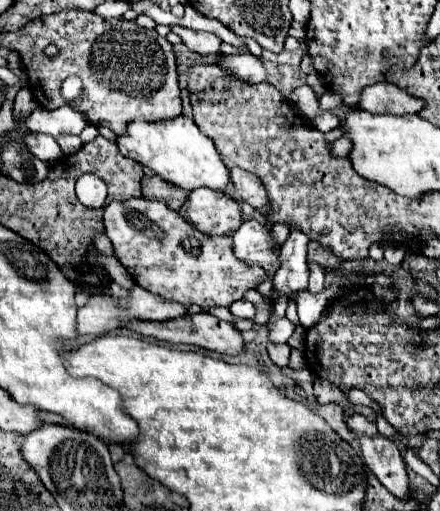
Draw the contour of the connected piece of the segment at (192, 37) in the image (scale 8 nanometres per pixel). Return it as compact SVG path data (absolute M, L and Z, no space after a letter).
M171 25L170 29L175 34L181 36L183 44L201 54L201 56L209 56L209 54L217 54L219 52L219 46L221 46L221 38L213 32L199 32L199 30L191 30L191 28L186 28L178 25Z

